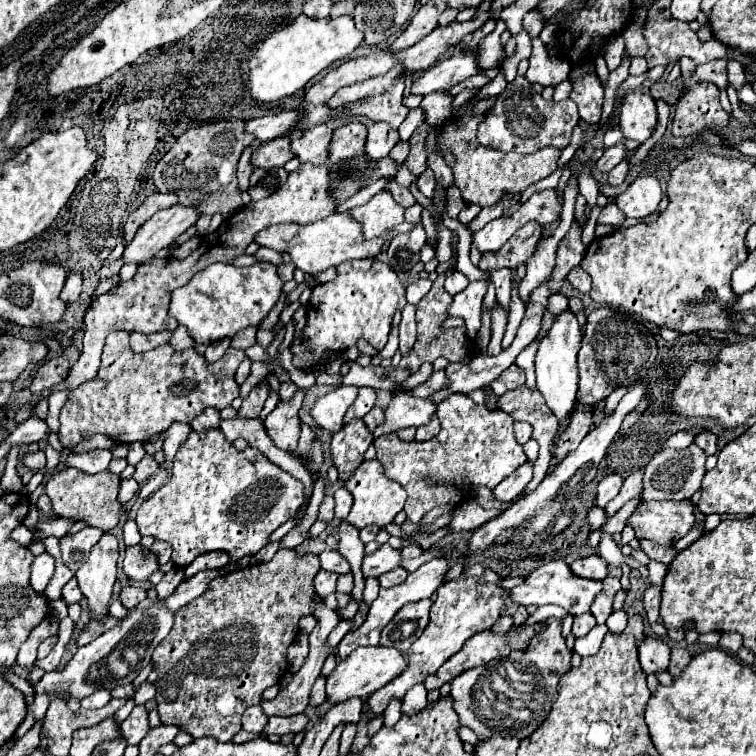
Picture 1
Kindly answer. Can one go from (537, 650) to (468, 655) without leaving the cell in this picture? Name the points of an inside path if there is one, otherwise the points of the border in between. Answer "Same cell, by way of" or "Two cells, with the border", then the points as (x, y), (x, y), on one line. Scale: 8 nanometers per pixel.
Two cells, with the border (454, 679), (468, 669), (487, 665), (499, 658), (506, 658), (512, 651), (524, 651), (537, 634), (543, 633), (546, 630), (547, 625)

